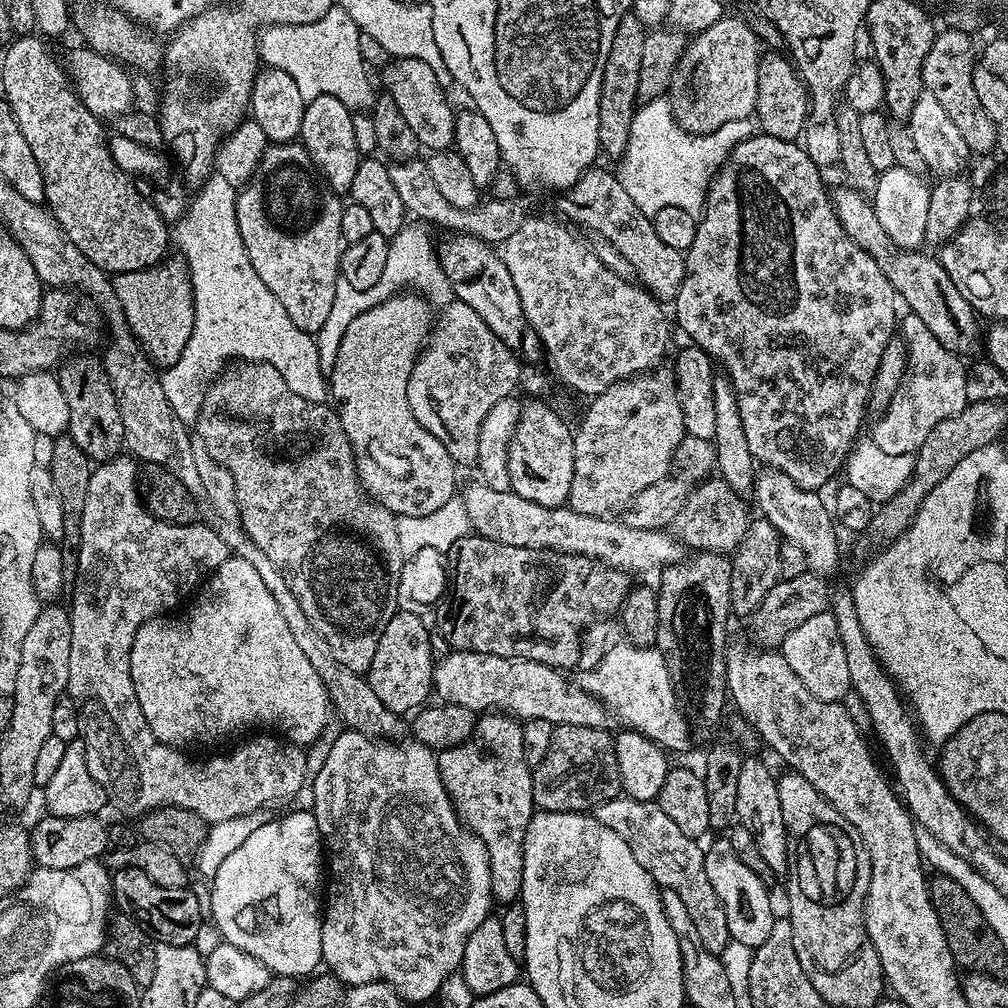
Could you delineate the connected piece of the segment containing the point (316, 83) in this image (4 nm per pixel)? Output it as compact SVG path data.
M338 6L332 7L329 12L318 22L309 24L274 24L263 29L264 32L258 39L258 56L267 67L286 70L294 83L298 85L298 91L302 93L305 102L319 96L333 96L338 102L345 104L353 110L368 110L376 103L377 89L372 89L368 81L368 72L364 69L364 56L360 53L360 40L362 33L360 27Z

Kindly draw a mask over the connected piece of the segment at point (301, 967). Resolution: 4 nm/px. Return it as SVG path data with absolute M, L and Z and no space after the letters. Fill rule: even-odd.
M291 810L285 816L277 818L269 818L262 826L258 826L258 830L254 830L254 834L250 834L250 838L246 838L246 842L242 842L242 846L238 846L238 850L234 850L234 854L229 854L226 862L222 862L222 866L218 866L218 874L211 877L212 884L212 916L217 930L221 937L227 943L238 946L238 950L246 950L246 954L250 954L254 958L258 958L258 962L262 962L267 966L269 973L277 976L290 976L293 978L308 978L317 971L316 967L322 964L322 881L326 876L326 856L322 851L322 841L320 839L320 831L318 830L318 822L316 815L311 810Z

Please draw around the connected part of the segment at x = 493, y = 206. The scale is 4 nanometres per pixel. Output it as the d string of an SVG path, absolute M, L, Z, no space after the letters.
M420 158L393 163L390 167L390 182L394 182L394 190L398 190L398 198L402 198L405 213L412 215L413 212L417 221L428 226L437 224L440 228L448 228L444 230L452 234L477 236L479 240L485 240L493 246L503 246L510 234L514 234L514 230L518 230L518 226L522 226L522 222L530 215L529 209L524 209L519 199L498 201L488 198L475 208L450 206L450 202L446 202L446 197L439 192L434 178L430 178L427 163Z

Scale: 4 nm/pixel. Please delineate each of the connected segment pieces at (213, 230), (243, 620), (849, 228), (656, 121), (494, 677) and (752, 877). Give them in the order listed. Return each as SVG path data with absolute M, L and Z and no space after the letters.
M213 174L199 185L200 192L191 197L184 217L174 224L174 244L180 247L179 255L188 266L188 277L192 280L192 297L194 298L194 326L190 334L190 342L186 342L186 350L178 358L178 362L167 365L159 373L162 390L166 390L166 402L174 410L174 414L186 426L195 425L200 407L204 401L204 393L209 384L216 379L218 367L225 362L255 362L269 364L286 378L286 386L298 394L298 398L306 398L311 404L328 404L330 400L330 380L322 370L322 362L318 362L318 346L315 335L304 332L286 314L286 306L274 298L274 294L258 278L258 270L248 257L246 246L242 242L242 234L238 228L236 217L237 185L226 182L226 178Z
M235 554L222 561L208 578L200 593L191 597L192 605L185 612L155 616L134 634L130 678L148 729L162 743L181 750L187 749L187 744L224 740L259 724L275 730L286 741L299 746L312 745L330 724L328 691L318 670L310 666L294 634L290 634L282 610L278 610L278 602L274 602L274 594L266 590L266 582L262 582L258 570L254 570L246 558Z
M849 186L842 188L832 188L832 208L836 211L836 217L842 222L842 230L858 245L862 250L866 250L882 266L882 274L890 278L890 286L894 286L897 297L908 307L907 311L911 315L922 318L926 326L930 329L930 334L946 346L946 350L957 354L972 352L982 344L982 328L978 314L962 298L958 286L950 282L946 270L942 270L939 259L923 256L920 250L898 250L896 245L890 242L886 230L878 222L878 214L872 207L869 197Z
M667 99L645 100L637 107L630 122L630 136L624 153L628 156L628 188L626 194L635 204L644 204L644 188L652 188L648 196L656 200L652 208L678 206L693 214L704 207L704 197L712 177L720 171L721 164L731 156L743 140L750 135L748 120L726 122L718 130L696 136L686 132L672 116L672 105Z
M452 650L447 653L449 656L444 656L435 661L435 668L432 674L432 686L435 695L439 697L441 701L445 704L457 704L463 708L468 708L470 711L477 714L487 713L489 710L495 710L498 712L503 712L509 716L514 716L519 718L521 721L526 720L545 720L550 722L553 726L557 724L569 724L570 726L594 726L595 728L605 727L610 720L610 713L607 708L605 708L604 703L601 700L597 700L595 695L591 691L583 692L580 688L575 688L570 681L567 680L567 675L564 675L561 671L555 668L550 668L543 664L542 662L534 662L533 660L527 660L526 658L506 658L505 656L495 656L494 654L488 654L486 652L462 652L459 650Z
M731 839L716 840L704 848L706 875L714 886L714 891L726 914L726 926L729 928L731 939L742 942L745 946L755 949L762 946L770 938L772 921L772 900L768 897L769 885L738 854L734 854Z

